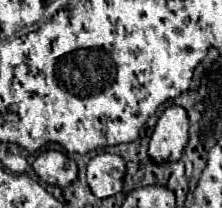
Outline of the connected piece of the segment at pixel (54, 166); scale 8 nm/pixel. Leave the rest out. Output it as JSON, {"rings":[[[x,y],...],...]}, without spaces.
{"rings":[[[44,151],[36,157],[36,161],[32,163],[36,175],[50,183],[50,185],[58,185],[58,187],[66,187],[76,179],[76,163],[72,159],[68,159],[64,153],[60,151]]]}

